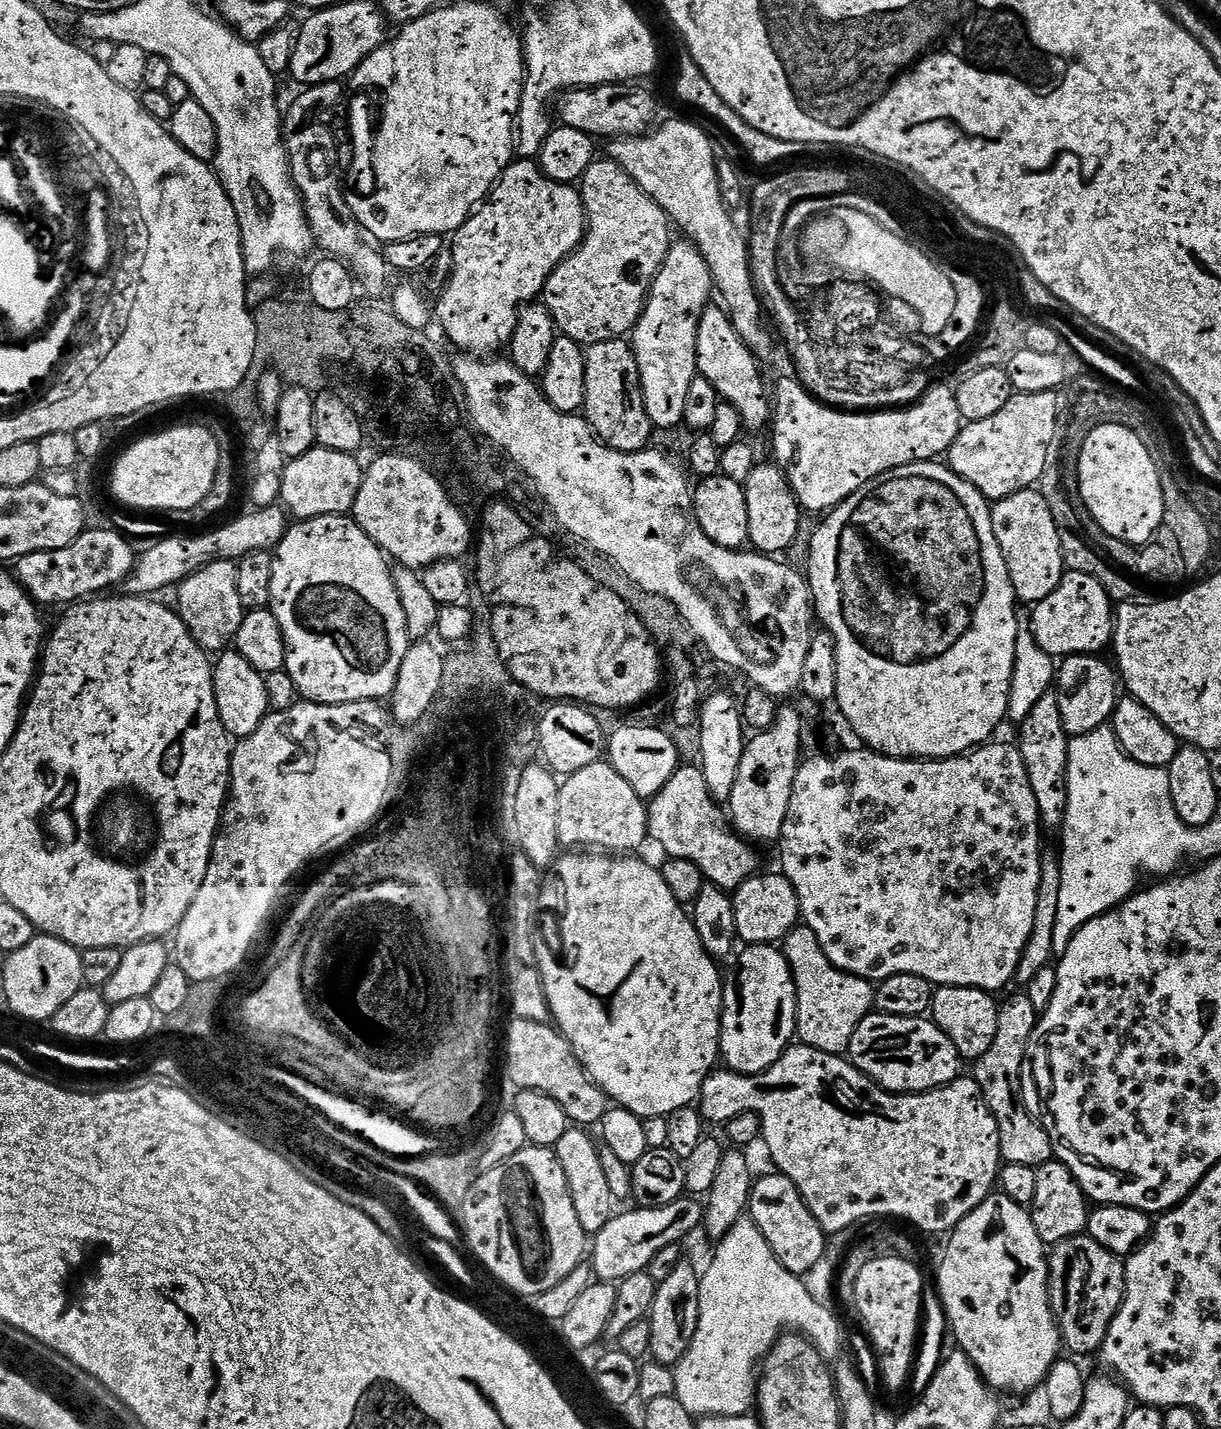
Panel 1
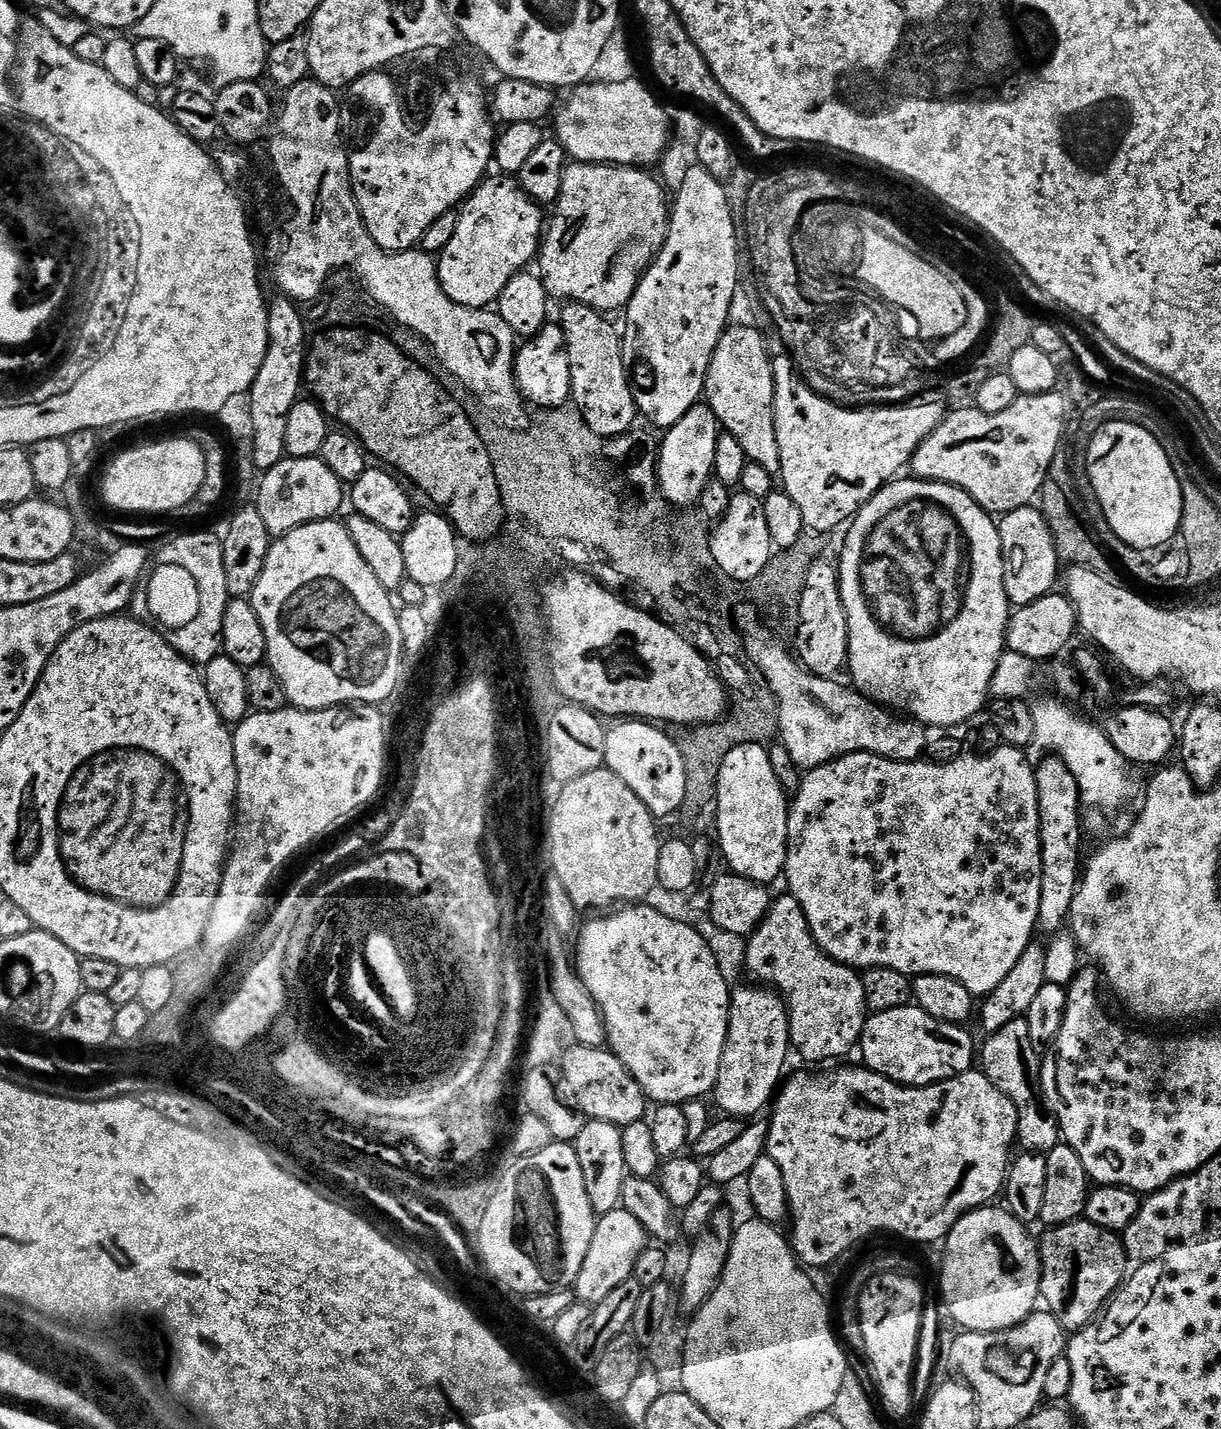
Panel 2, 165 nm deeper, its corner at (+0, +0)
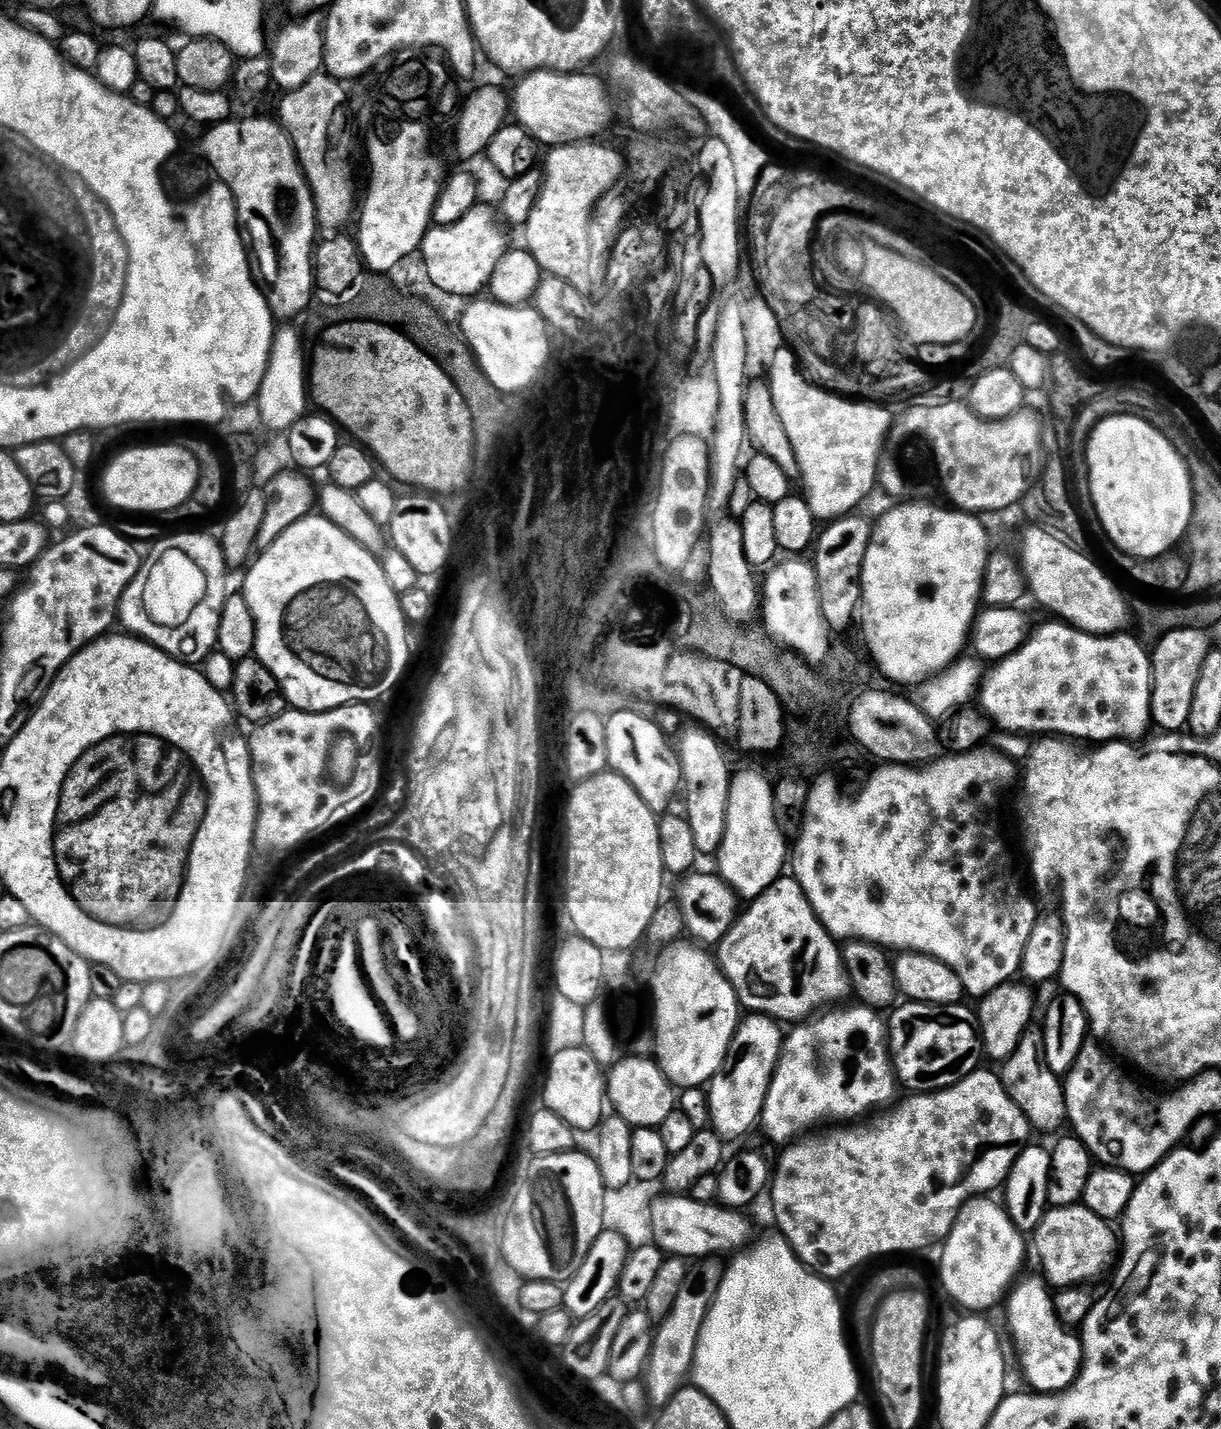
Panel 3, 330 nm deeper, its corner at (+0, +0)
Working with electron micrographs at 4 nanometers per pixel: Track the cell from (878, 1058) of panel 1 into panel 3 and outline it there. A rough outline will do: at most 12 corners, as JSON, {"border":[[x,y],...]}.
{"border":[[904,1002],[886,1020],[896,1079],[916,1094],[981,1067],[975,1011]]}

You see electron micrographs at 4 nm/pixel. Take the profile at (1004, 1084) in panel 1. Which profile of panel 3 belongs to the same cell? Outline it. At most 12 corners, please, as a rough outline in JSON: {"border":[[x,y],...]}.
{"border":[[1043,1031],[1024,1033],[998,1075],[1037,1133],[1068,1119]]}

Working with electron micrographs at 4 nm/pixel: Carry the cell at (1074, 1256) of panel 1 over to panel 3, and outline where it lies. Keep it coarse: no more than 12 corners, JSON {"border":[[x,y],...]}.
{"border":[[1083,1203],[1049,1207],[1036,1227],[1043,1279],[1096,1280],[1118,1256],[1113,1225]]}

